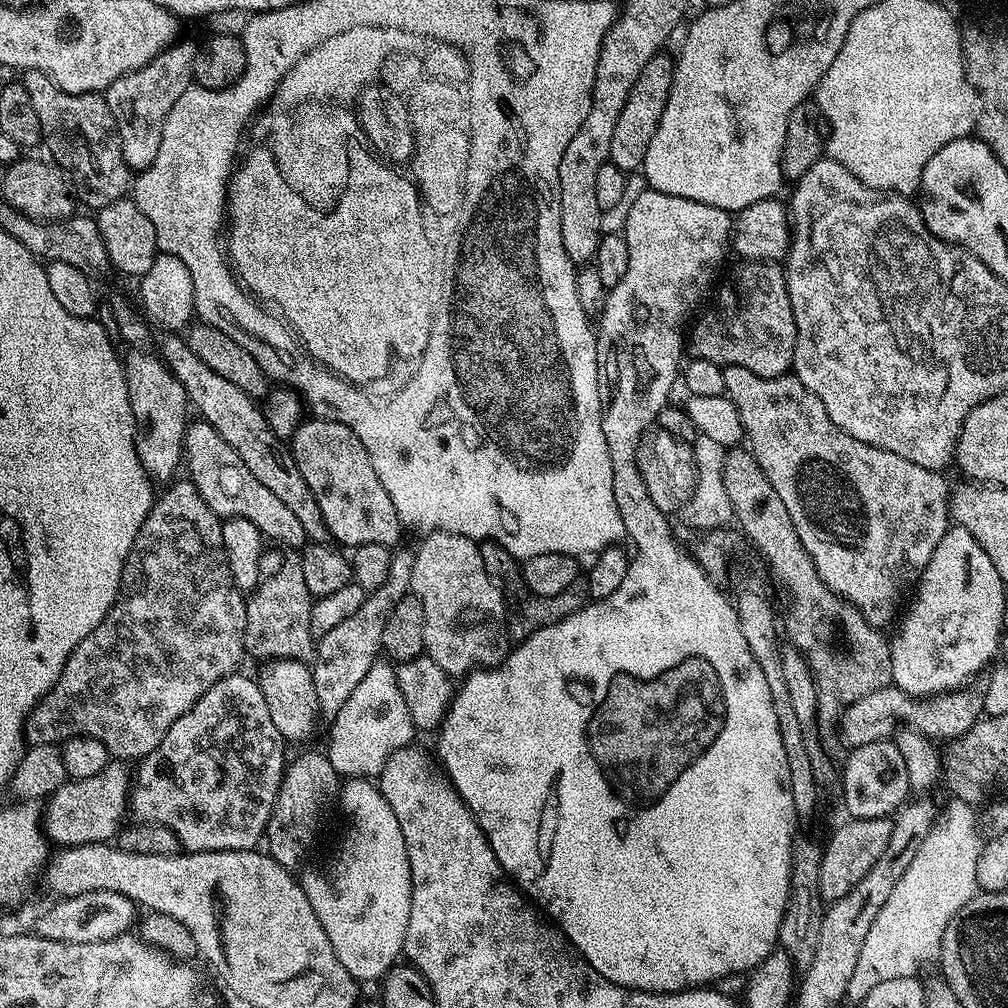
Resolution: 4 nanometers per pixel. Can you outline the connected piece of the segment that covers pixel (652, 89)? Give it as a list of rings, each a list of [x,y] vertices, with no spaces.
[[[661,54],[650,58],[650,62],[642,66],[642,74],[638,74],[638,82],[634,82],[626,98],[626,106],[622,106],[622,114],[618,114],[608,158],[626,174],[643,169],[646,150],[650,150],[650,138],[654,138],[654,130],[658,130],[662,110],[666,110],[666,98],[670,98],[673,71],[674,60],[671,55],[668,57],[667,54]]]

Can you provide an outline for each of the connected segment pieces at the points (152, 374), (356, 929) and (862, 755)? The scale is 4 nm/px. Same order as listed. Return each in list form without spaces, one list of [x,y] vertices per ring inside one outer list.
[[[132,348],[129,353],[128,357],[123,357],[122,363],[124,393],[130,394],[130,410],[136,423],[135,451],[153,481],[168,482],[173,479],[172,471],[182,464],[184,429],[190,413],[188,395],[168,365],[151,351]]]
[[[348,778],[343,781],[338,797],[338,808],[341,808],[348,820],[348,833],[344,836],[344,841],[340,844],[340,853],[336,856],[336,865],[332,868],[332,876],[328,872],[308,872],[305,876],[299,877],[302,890],[322,926],[326,930],[326,938],[330,946],[334,946],[334,954],[342,966],[346,966],[348,973],[358,982],[364,980],[383,981],[384,975],[397,963],[396,959],[401,959],[404,950],[404,939],[406,938],[406,926],[410,926],[410,898],[412,897],[412,875],[410,874],[410,858],[406,858],[406,838],[402,838],[402,826],[398,826],[398,817],[394,815],[394,810],[390,810],[390,802],[381,794],[379,787],[368,778]]]
[[[891,739],[870,742],[853,749],[844,766],[842,794],[847,815],[853,819],[891,817],[904,807],[910,796],[906,762]]]

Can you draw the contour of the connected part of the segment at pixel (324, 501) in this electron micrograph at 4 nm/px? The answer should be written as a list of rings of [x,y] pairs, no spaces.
[[[305,419],[290,437],[290,451],[302,478],[306,478],[306,486],[310,486],[318,502],[318,510],[322,510],[329,537],[337,545],[349,544],[348,548],[353,550],[366,543],[387,546],[401,543],[398,510],[394,510],[386,486],[378,479],[366,446],[362,446],[350,426],[333,420]]]

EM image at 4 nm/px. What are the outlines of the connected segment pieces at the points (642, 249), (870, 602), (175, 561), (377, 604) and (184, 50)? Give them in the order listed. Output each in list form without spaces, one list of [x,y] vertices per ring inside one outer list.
[[[645,190],[642,194],[638,194],[638,198],[632,200],[630,214],[626,214],[626,222],[624,223],[624,231],[622,233],[626,238],[626,250],[630,250],[630,262],[626,265],[626,275],[622,277],[622,282],[618,282],[618,286],[607,289],[604,297],[604,306],[598,316],[598,319],[600,319],[600,328],[598,327],[598,335],[596,338],[596,357],[598,358],[598,366],[600,367],[600,386],[602,389],[600,393],[602,434],[606,434],[606,450],[610,450],[610,462],[612,463],[612,473],[614,474],[614,502],[618,502],[618,514],[624,523],[624,531],[627,539],[632,539],[632,544],[636,547],[636,553],[634,551],[631,553],[626,578],[622,578],[622,582],[618,585],[618,590],[614,590],[614,594],[610,594],[601,600],[592,600],[585,604],[583,608],[579,608],[574,614],[562,618],[562,622],[554,622],[554,626],[546,626],[542,630],[530,634],[525,640],[519,641],[519,643],[509,651],[507,658],[505,658],[501,664],[496,665],[495,668],[477,670],[463,677],[461,684],[464,685],[462,685],[461,688],[459,685],[459,687],[455,689],[452,704],[448,707],[448,712],[444,715],[444,721],[440,723],[440,727],[434,736],[434,739],[436,739],[436,752],[434,751],[434,756],[438,761],[439,767],[442,769],[444,775],[448,777],[448,783],[456,789],[456,793],[461,796],[466,802],[466,806],[474,814],[474,818],[478,822],[480,829],[488,835],[490,846],[494,850],[498,862],[504,867],[504,871],[508,873],[512,883],[528,897],[531,903],[536,905],[537,909],[539,909],[555,927],[563,932],[569,944],[584,957],[585,962],[587,962],[589,966],[594,970],[598,970],[598,974],[602,974],[602,978],[606,978],[610,982],[614,982],[623,988],[634,988],[637,992],[662,992],[667,994],[669,992],[682,992],[689,988],[712,986],[715,985],[716,980],[731,972],[751,972],[752,969],[757,968],[769,954],[777,951],[778,930],[782,926],[782,918],[784,917],[784,911],[788,905],[792,846],[794,837],[797,835],[795,832],[796,824],[798,825],[798,817],[796,815],[796,807],[792,801],[792,791],[790,790],[790,770],[786,766],[786,746],[782,746],[782,734],[778,734],[778,718],[774,714],[774,702],[770,698],[770,686],[766,686],[766,676],[762,674],[758,662],[754,662],[754,654],[750,654],[750,646],[746,646],[746,638],[742,638],[742,626],[738,626],[738,614],[736,613],[735,603],[733,603],[729,597],[727,600],[727,598],[720,593],[720,588],[716,585],[717,581],[705,572],[701,564],[697,562],[695,555],[693,555],[689,549],[687,552],[687,550],[676,541],[676,536],[672,533],[671,526],[668,525],[669,517],[657,506],[654,502],[654,498],[648,493],[646,482],[642,478],[639,467],[637,467],[640,440],[644,437],[645,431],[656,424],[656,416],[661,410],[669,407],[670,400],[668,400],[668,395],[671,394],[672,387],[678,384],[678,377],[682,372],[680,352],[683,348],[685,351],[686,348],[686,328],[684,332],[684,323],[687,322],[688,315],[692,312],[692,307],[699,302],[700,295],[711,286],[712,279],[715,278],[716,271],[719,270],[720,263],[724,260],[724,255],[729,255],[733,223],[733,217],[729,215],[729,213],[723,212],[721,208],[706,206],[702,202],[694,202],[690,198],[682,198],[674,194],[662,194],[661,192]]]
[[[725,364],[723,369],[724,395],[734,402],[734,406],[738,410],[741,429],[746,433],[747,447],[758,462],[758,466],[762,466],[762,474],[766,474],[766,478],[770,478],[770,486],[774,486],[774,490],[778,490],[778,498],[782,498],[782,503],[790,513],[790,522],[794,522],[794,530],[798,532],[798,538],[802,542],[806,554],[810,554],[822,582],[837,596],[841,596],[843,600],[847,600],[848,603],[856,607],[864,615],[866,622],[870,622],[875,628],[883,629],[884,624],[890,623],[892,619],[894,619],[893,621],[897,619],[896,607],[899,606],[904,591],[907,588],[909,591],[920,579],[920,575],[924,573],[926,562],[930,562],[930,554],[934,554],[938,542],[942,542],[942,538],[948,533],[950,527],[948,510],[950,484],[943,480],[945,477],[941,473],[926,470],[926,466],[918,466],[918,462],[910,462],[910,458],[902,458],[902,454],[894,454],[890,450],[870,446],[866,442],[846,434],[846,430],[834,426],[830,414],[826,414],[826,406],[822,406],[818,397],[810,390],[806,390],[806,386],[802,386],[802,382],[794,374],[762,378],[758,374],[754,374],[754,370],[746,370],[746,366]]]
[[[187,478],[177,479],[175,482],[169,483],[164,493],[155,497],[152,508],[148,511],[148,517],[142,522],[142,526],[138,530],[138,534],[134,538],[134,546],[130,546],[130,554],[124,563],[122,570],[122,578],[120,579],[120,594],[115,602],[112,603],[112,609],[106,614],[106,618],[102,618],[102,622],[98,622],[98,626],[94,626],[94,630],[90,634],[86,634],[86,638],[82,638],[82,642],[78,642],[76,649],[70,654],[70,658],[66,662],[66,666],[62,670],[62,674],[58,678],[58,682],[47,692],[42,699],[36,704],[35,710],[29,714],[24,723],[24,739],[29,745],[33,744],[54,744],[61,745],[64,741],[74,738],[75,736],[89,736],[90,738],[98,738],[98,742],[102,742],[102,746],[106,746],[109,757],[115,758],[120,762],[139,762],[150,754],[150,750],[154,750],[154,746],[158,746],[158,742],[162,742],[162,738],[166,738],[166,730],[170,726],[174,726],[174,722],[178,722],[178,718],[182,718],[182,714],[186,714],[198,702],[198,698],[202,698],[202,694],[206,694],[206,690],[210,690],[210,686],[214,686],[214,682],[218,682],[224,676],[231,676],[237,671],[236,668],[240,664],[240,659],[245,659],[246,649],[244,646],[244,631],[246,630],[246,596],[240,591],[240,587],[234,582],[234,578],[230,574],[230,566],[228,565],[228,555],[224,549],[222,542],[222,520],[214,514],[214,510],[210,510],[210,506],[206,506],[206,502],[202,498],[202,494],[198,494],[198,490],[192,485],[192,481]]]
[[[400,546],[391,553],[389,558],[389,573],[386,574],[385,584],[367,593],[350,618],[346,618],[330,630],[330,634],[319,637],[314,644],[314,659],[310,667],[314,680],[314,690],[317,691],[317,706],[319,711],[328,718],[335,718],[338,710],[346,706],[346,698],[354,694],[354,686],[366,678],[370,666],[374,666],[382,649],[382,630],[386,627],[386,618],[390,618],[390,610],[398,606],[403,596],[409,595],[414,578],[415,551],[410,547]]]
[[[177,39],[176,43],[146,62],[146,66],[118,78],[106,90],[106,99],[118,126],[118,138],[122,142],[122,158],[126,158],[133,173],[146,171],[150,162],[154,162],[158,145],[162,143],[162,126],[166,126],[174,102],[182,98],[182,90],[193,87],[192,71],[198,44],[184,39]]]

